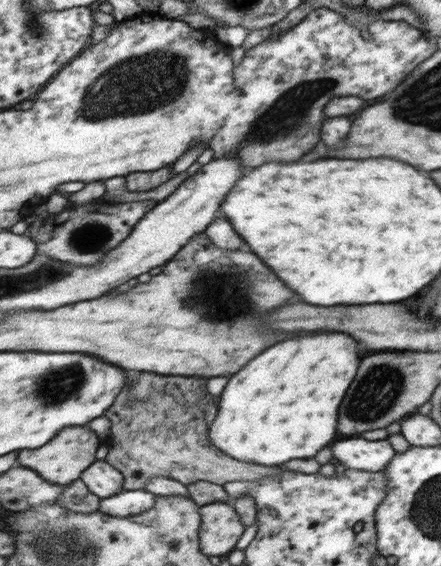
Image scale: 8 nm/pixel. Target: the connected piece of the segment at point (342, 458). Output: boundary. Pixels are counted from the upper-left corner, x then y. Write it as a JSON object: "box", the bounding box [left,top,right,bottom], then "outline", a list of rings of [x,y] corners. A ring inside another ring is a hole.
{"box":[332,439,394,473],"outline":[[[344,439],[332,445],[332,455],[348,469],[362,469],[374,473],[386,469],[388,461],[394,459],[394,449],[386,439]]]}

